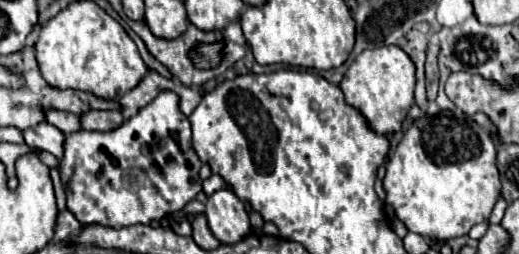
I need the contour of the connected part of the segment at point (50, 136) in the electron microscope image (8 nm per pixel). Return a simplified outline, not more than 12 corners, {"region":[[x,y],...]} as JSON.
{"region":[[51,124],[23,130],[25,144],[63,156],[65,136]]}

